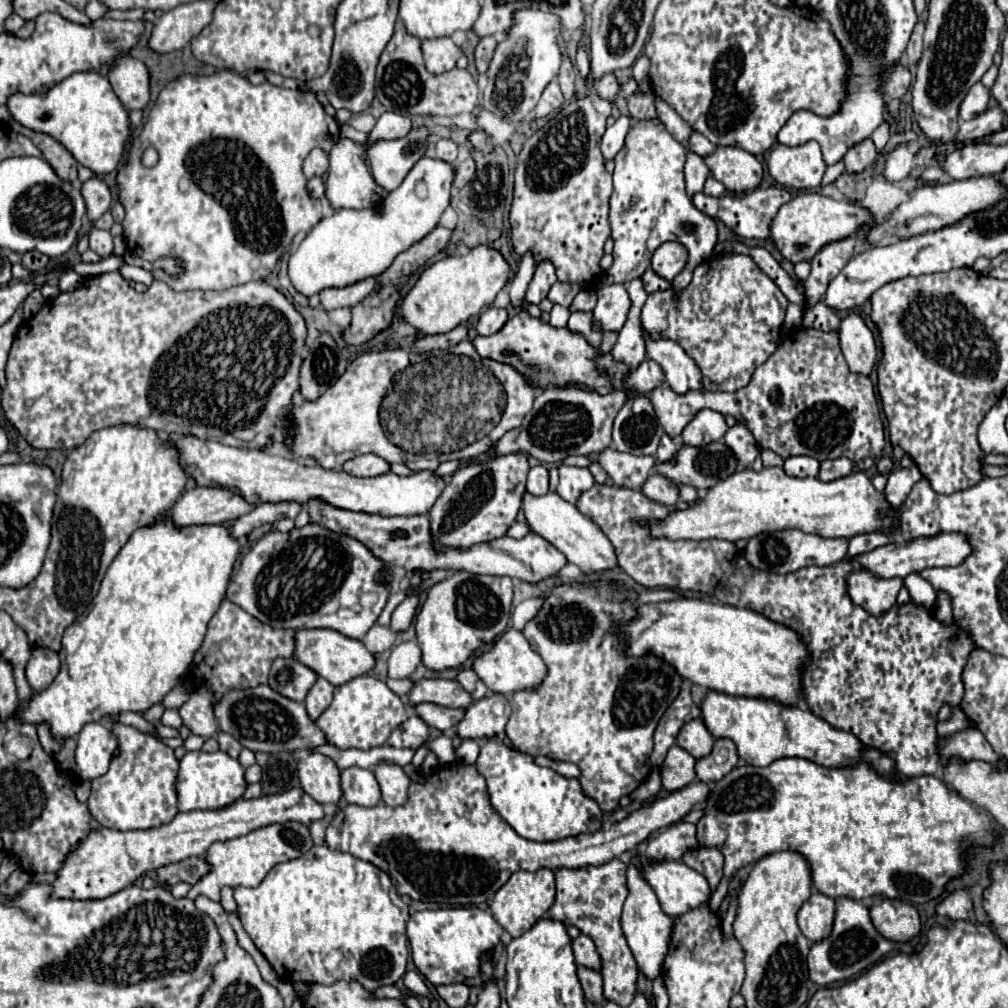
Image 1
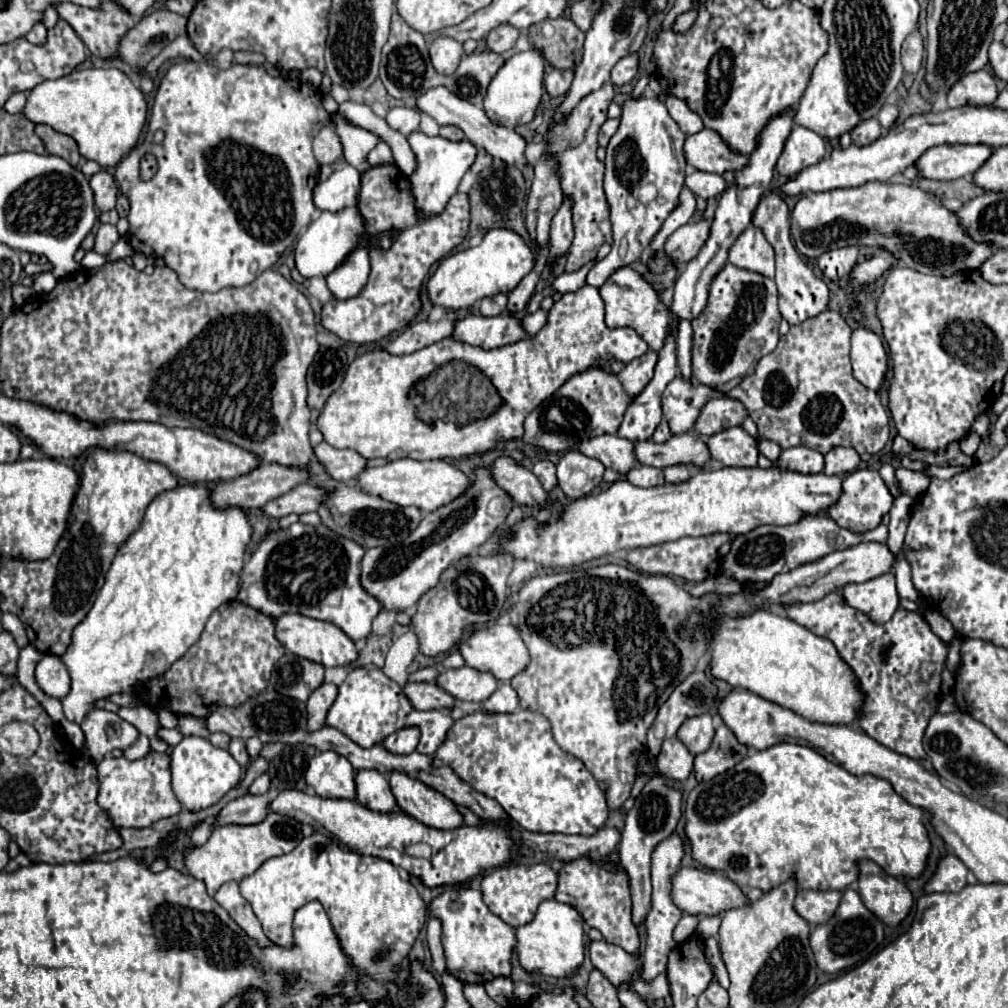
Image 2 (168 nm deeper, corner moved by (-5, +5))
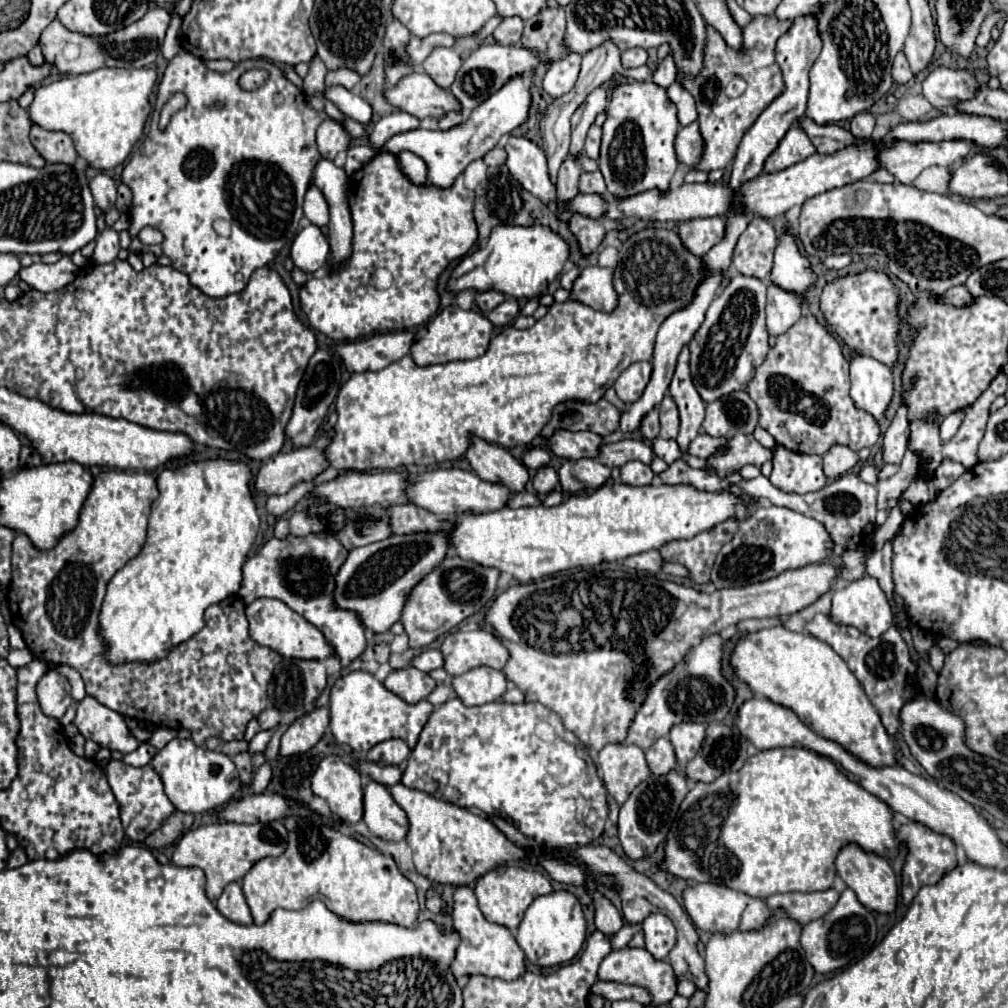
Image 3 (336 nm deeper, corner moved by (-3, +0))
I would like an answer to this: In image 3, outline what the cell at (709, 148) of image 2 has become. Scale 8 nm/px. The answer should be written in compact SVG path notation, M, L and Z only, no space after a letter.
M696 122L680 128L680 132L676 136L678 162L686 164L688 168L698 166L698 160L702 160L702 148L704 148L704 140L702 140L702 134L700 134Z

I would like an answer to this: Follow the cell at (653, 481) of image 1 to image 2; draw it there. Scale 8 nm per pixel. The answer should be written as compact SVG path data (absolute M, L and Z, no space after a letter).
M638 465L626 473L626 479L636 487L656 487L664 483L664 473L662 469L656 469L656 467Z

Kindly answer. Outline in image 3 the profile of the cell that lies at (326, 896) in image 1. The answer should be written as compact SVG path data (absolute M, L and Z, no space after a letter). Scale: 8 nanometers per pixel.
M318 820L300 822L298 830L288 834L288 848L282 856L262 858L260 862L256 862L242 880L242 892L256 924L264 924L276 908L300 910L308 906L312 900L322 900L326 908L330 908L330 912L354 924L388 922L388 924L398 924L402 928L414 928L420 910L416 898L416 886L406 876L400 874L392 858L380 854L374 846L366 846L354 838L348 838Z

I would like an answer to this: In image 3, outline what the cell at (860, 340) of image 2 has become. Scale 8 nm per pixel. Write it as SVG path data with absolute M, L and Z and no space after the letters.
M856 354L850 362L850 382L854 404L880 420L894 392L890 368L872 356Z

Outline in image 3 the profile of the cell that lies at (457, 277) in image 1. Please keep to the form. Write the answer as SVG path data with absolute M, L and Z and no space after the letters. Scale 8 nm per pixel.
M498 226L492 230L484 246L460 260L446 282L446 290L452 294L460 294L464 290L496 290L512 298L536 298L542 296L548 284L562 272L566 258L566 242L546 226Z

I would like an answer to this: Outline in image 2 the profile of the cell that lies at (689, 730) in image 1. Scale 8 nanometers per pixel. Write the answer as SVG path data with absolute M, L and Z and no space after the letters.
M710 713L686 719L680 725L676 737L686 745L686 749L692 755L698 755L698 753L706 751L712 743L712 737L714 737L714 723L712 723Z

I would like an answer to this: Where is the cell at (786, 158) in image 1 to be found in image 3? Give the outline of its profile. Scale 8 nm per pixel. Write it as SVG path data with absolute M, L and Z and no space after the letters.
M794 124L786 132L786 136L778 144L778 148L772 152L772 156L766 160L764 172L772 174L772 172L786 170L788 166L794 166L794 164L806 160L814 152L816 152L816 148L814 148L814 144L810 144L810 138L806 136L806 132L802 132L802 128L798 128L798 124Z

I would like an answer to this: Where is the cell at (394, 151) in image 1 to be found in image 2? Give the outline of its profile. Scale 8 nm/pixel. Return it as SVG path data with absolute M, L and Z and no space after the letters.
M380 141L380 143L368 153L366 161L368 161L372 167L374 167L374 165L380 165L380 163L394 163L392 151L390 151L390 147L388 147L384 141Z

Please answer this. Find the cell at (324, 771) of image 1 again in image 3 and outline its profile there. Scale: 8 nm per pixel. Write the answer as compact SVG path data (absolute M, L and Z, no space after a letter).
M326 756L318 764L318 768L312 776L312 792L316 796L324 798L328 802L332 814L336 814L344 822L354 824L362 818L362 778L354 770L354 766L350 766L346 760L338 758L338 756Z

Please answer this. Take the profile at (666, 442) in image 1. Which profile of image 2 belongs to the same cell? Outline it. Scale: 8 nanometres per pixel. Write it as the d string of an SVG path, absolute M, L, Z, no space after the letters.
M662 419L662 423L656 427L656 431L654 431L654 435L652 435L652 441L654 443L664 443L664 441L668 441L672 437L672 433L670 433L670 429L668 429L668 423L666 423L666 419Z

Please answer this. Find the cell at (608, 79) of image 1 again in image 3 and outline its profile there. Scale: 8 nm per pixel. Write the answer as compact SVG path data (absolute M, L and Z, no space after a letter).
M630 48L626 52L622 52L622 66L624 68L638 68L644 66L648 60L648 54L644 48Z

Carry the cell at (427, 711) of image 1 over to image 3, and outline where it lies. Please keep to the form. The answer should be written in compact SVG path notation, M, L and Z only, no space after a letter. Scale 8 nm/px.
M404 668L404 670L394 670L384 680L384 686L402 700L406 700L408 704L418 704L432 694L436 682L418 668Z

